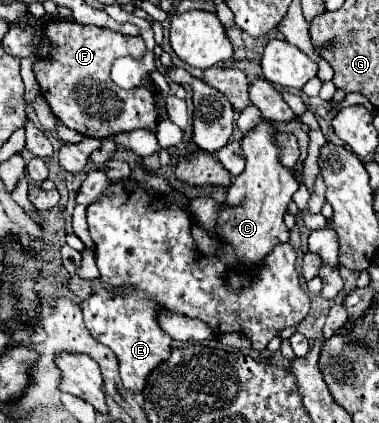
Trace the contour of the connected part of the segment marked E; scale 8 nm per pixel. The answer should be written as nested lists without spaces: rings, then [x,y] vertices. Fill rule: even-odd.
[[[127,179],[127,181],[113,183],[97,203],[87,207],[87,223],[89,223],[89,233],[97,247],[95,261],[101,271],[101,277],[95,281],[93,297],[83,301],[83,319],[89,333],[97,341],[113,349],[113,353],[119,359],[123,385],[133,393],[139,393],[145,387],[147,375],[161,361],[165,361],[171,351],[171,337],[163,333],[155,321],[159,307],[187,317],[201,319],[215,331],[215,335],[229,333],[229,331],[241,333],[253,341],[253,349],[257,351],[263,351],[271,341],[271,337],[279,335],[281,329],[299,325],[309,313],[309,293],[303,291],[299,285],[299,275],[295,271],[295,251],[291,249],[289,243],[277,245],[267,255],[267,259],[257,269],[251,271],[251,277],[253,277],[251,285],[243,287],[241,291],[229,291],[227,277],[233,271],[237,271],[235,269],[237,259],[233,257],[231,249],[221,241],[215,243],[183,209],[179,207],[153,209],[151,207],[153,199],[155,199],[155,193]],[[99,281],[105,281],[117,287],[131,283],[133,287],[137,287],[137,295],[111,295],[99,285]]]

